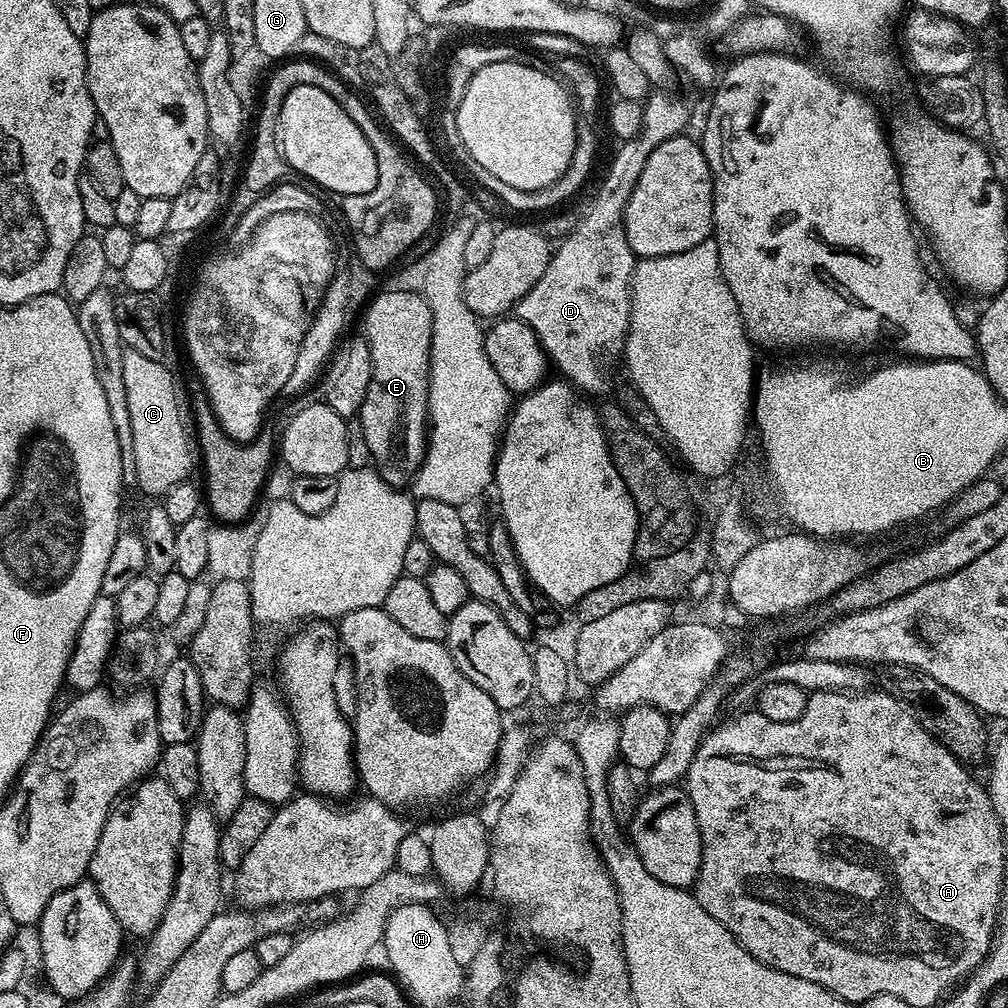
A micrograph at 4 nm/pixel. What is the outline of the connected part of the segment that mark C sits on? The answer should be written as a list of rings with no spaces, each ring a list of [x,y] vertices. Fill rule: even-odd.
[[[128,348],[122,358],[126,406],[130,406],[130,430],[134,430],[134,483],[146,495],[156,496],[152,498],[163,498],[171,488],[193,475],[194,448],[190,443],[189,429],[188,432],[184,429],[176,380],[166,365],[164,360],[146,358],[146,354],[138,354],[133,348]]]

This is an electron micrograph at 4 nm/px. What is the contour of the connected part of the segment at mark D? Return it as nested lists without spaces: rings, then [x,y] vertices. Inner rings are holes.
[[[656,90],[643,101],[644,126],[638,135],[625,140],[620,149],[612,156],[608,169],[604,172],[604,181],[592,200],[592,205],[584,212],[584,218],[577,219],[576,228],[555,245],[552,260],[546,266],[546,274],[534,282],[534,286],[517,302],[514,309],[515,319],[529,324],[565,381],[571,382],[581,393],[589,392],[592,396],[604,396],[612,388],[612,367],[621,359],[624,343],[628,337],[628,327],[632,317],[632,275],[636,269],[637,257],[626,242],[624,229],[624,211],[626,202],[638,178],[642,176],[642,166],[646,158],[671,136],[679,136],[688,124],[688,104],[680,96],[667,96],[664,90]]]

